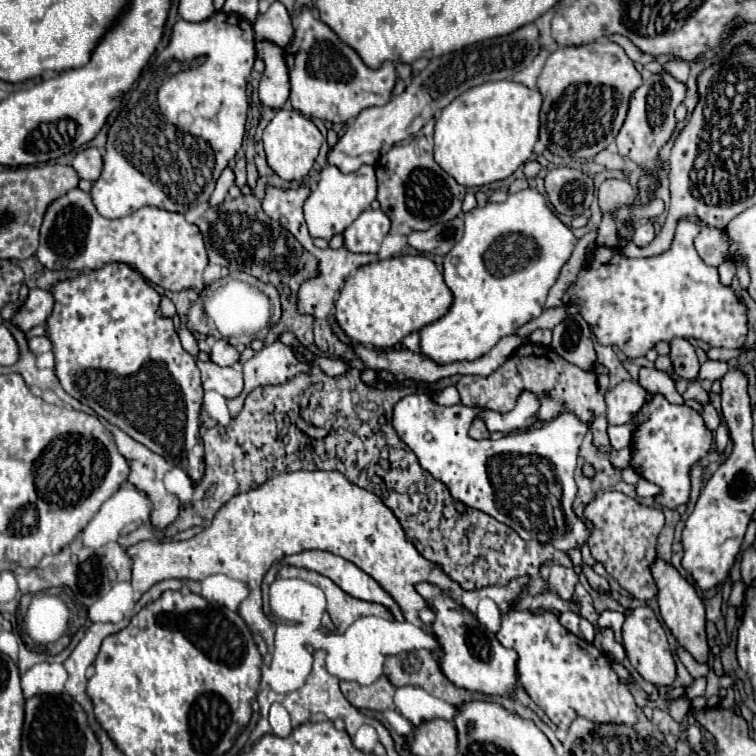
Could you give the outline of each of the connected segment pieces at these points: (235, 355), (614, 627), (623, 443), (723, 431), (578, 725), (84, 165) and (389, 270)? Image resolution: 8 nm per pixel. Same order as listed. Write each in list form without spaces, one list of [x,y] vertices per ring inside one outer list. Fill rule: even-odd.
[[[219,339],[219,341],[213,343],[213,347],[211,347],[211,351],[209,351],[209,357],[211,357],[211,361],[217,363],[217,365],[223,365],[223,367],[225,367],[225,365],[233,365],[233,363],[239,361],[239,349],[233,347],[229,341]]]
[[[603,611],[601,617],[599,617],[599,627],[601,627],[601,629],[609,627],[609,629],[615,633],[616,641],[622,642],[621,629],[623,621],[625,621],[625,617],[623,617],[621,613],[617,613],[617,611]]]
[[[625,423],[625,425],[617,425],[617,427],[609,427],[609,439],[613,449],[623,449],[631,445],[631,435],[633,435],[633,425]]]
[[[720,424],[714,434],[714,441],[717,445],[716,451],[717,453],[721,454],[725,450],[725,447],[727,447],[728,443],[730,443],[728,430],[724,424]]]
[[[583,717],[575,719],[575,723],[571,725],[571,729],[567,731],[567,741],[563,743],[565,749],[571,753],[571,747],[573,747],[573,743],[575,743],[575,739],[577,739],[579,735],[593,735],[593,731],[595,731],[595,723],[587,721],[587,719],[583,719]]]
[[[87,147],[83,151],[79,151],[71,163],[71,167],[77,171],[77,175],[81,179],[89,179],[95,181],[101,175],[101,167],[103,167],[103,155],[99,149],[95,147]]]
[[[403,255],[359,267],[341,289],[335,317],[355,343],[387,349],[401,343],[409,333],[421,331],[425,325],[441,319],[451,303],[453,293],[445,285],[437,265],[425,255]]]

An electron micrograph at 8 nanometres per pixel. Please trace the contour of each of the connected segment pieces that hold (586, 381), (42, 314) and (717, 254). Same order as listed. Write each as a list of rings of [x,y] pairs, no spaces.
[[[527,341],[489,377],[465,375],[459,379],[457,387],[461,393],[463,405],[475,405],[475,407],[483,407],[499,413],[509,413],[515,407],[517,397],[523,391],[531,391],[539,401],[537,421],[549,423],[561,413],[573,411],[587,425],[593,421],[593,417],[605,413],[605,397],[599,393],[599,387],[597,387],[597,377],[601,373],[607,373],[603,365],[597,365],[593,371],[583,371],[563,361],[551,347],[543,347]]]
[[[31,289],[25,299],[25,307],[21,307],[17,315],[13,315],[13,325],[23,331],[29,331],[31,327],[45,323],[47,317],[51,315],[51,309],[53,309],[53,295],[43,289]]]
[[[703,227],[695,239],[695,249],[707,265],[721,265],[729,259],[729,237],[725,229]]]

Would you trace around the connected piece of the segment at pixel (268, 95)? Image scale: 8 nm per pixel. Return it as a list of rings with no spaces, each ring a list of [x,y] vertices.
[[[257,43],[257,55],[265,61],[265,73],[259,83],[261,105],[281,109],[289,99],[289,73],[283,59],[283,49],[273,43]]]

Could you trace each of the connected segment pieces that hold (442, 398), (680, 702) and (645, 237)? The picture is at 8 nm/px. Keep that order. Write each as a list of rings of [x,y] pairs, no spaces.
[[[449,385],[449,387],[445,387],[437,397],[435,397],[435,401],[439,403],[439,405],[455,405],[455,403],[459,403],[459,393],[457,393],[457,387],[455,385]]]
[[[677,699],[671,707],[669,707],[669,713],[675,721],[683,721],[685,715],[689,713],[689,701],[687,699]]]
[[[645,221],[645,223],[641,223],[641,225],[635,229],[635,233],[633,233],[633,243],[635,243],[637,247],[645,247],[645,245],[649,245],[649,243],[653,241],[653,237],[655,237],[653,225],[651,225],[651,221]]]

